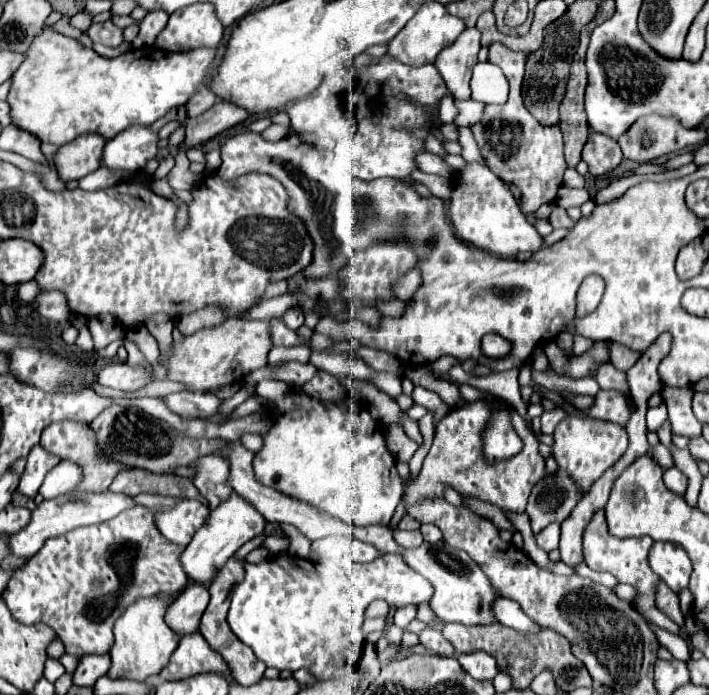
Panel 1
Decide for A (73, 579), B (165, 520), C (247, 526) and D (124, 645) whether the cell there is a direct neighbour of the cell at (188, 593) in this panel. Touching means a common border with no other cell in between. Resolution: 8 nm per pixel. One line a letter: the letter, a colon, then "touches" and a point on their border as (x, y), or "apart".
A: touches (181, 590)
B: apart
C: touches (198, 582)
D: touches (167, 622)

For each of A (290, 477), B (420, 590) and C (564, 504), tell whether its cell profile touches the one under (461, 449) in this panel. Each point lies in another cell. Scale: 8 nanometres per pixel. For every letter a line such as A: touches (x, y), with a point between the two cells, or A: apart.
A: touches (404, 487)
B: apart
C: touches (531, 490)

